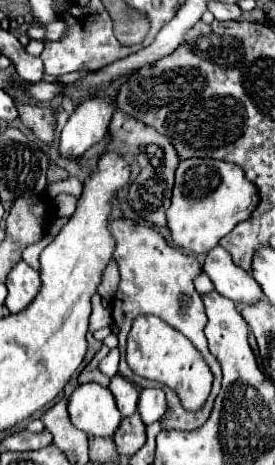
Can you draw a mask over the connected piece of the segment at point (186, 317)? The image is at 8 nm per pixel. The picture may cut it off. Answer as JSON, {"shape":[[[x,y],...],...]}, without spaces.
{"shape":[[[117,218],[117,220],[111,220],[109,230],[117,242],[113,256],[115,256],[115,260],[119,264],[119,272],[121,272],[121,282],[119,282],[119,290],[113,298],[113,314],[111,314],[113,322],[121,328],[121,332],[119,332],[119,352],[121,352],[119,374],[123,378],[131,380],[135,386],[143,386],[143,388],[147,388],[147,386],[157,388],[159,386],[157,382],[149,382],[149,380],[133,374],[129,370],[129,366],[125,364],[125,358],[123,358],[125,356],[123,340],[127,340],[127,332],[131,330],[131,324],[139,314],[155,314],[155,316],[163,318],[171,328],[175,328],[177,332],[181,332],[183,336],[187,336],[193,342],[193,346],[201,352],[201,356],[205,358],[205,362],[211,368],[213,378],[215,378],[205,406],[201,410],[197,410],[195,414],[185,410],[181,406],[181,400],[173,392],[167,392],[171,412],[163,418],[163,428],[169,430],[169,428],[181,428],[181,426],[201,426],[209,418],[211,408],[213,408],[213,400],[221,388],[221,368],[219,368],[219,362],[207,350],[207,338],[203,334],[203,328],[207,324],[205,306],[203,306],[203,300],[193,286],[193,280],[197,278],[197,274],[203,272],[201,264],[197,262],[195,256],[191,256],[191,254],[185,256],[181,250],[171,248],[165,242],[165,238],[159,234],[159,230],[145,224],[145,222],[137,222],[131,218]]]}

